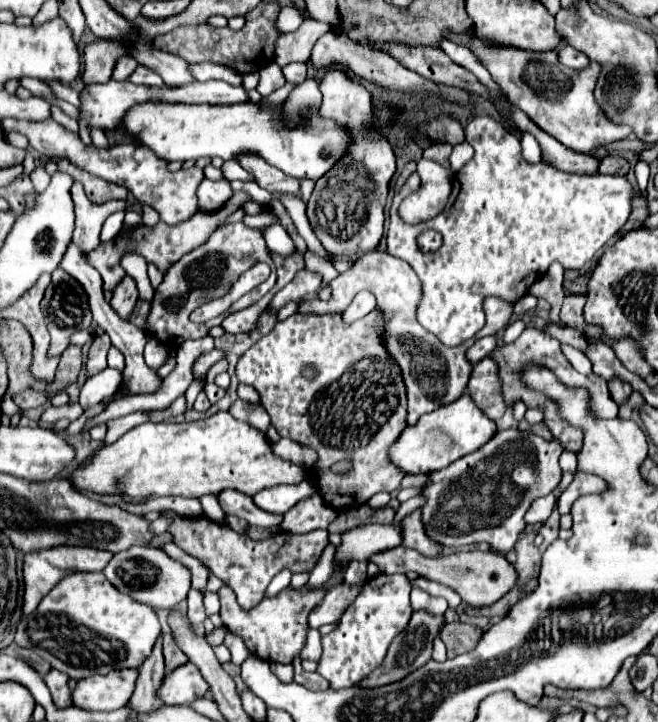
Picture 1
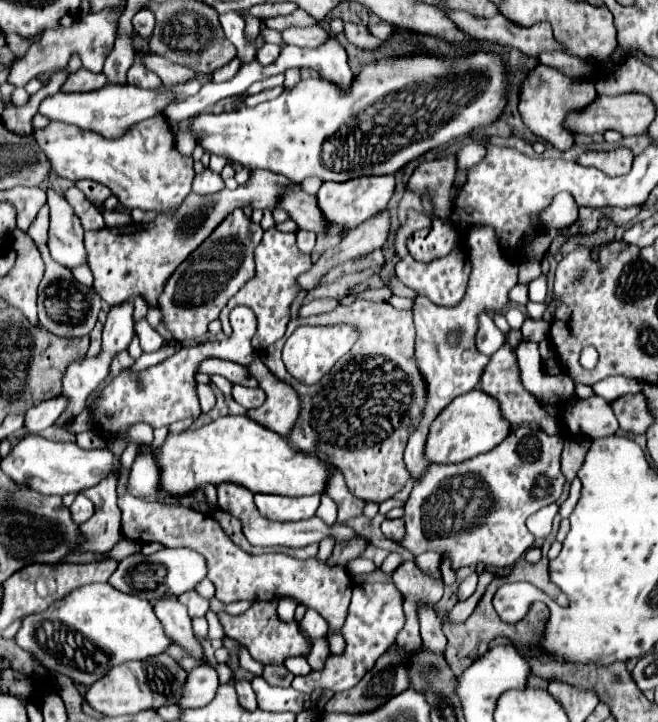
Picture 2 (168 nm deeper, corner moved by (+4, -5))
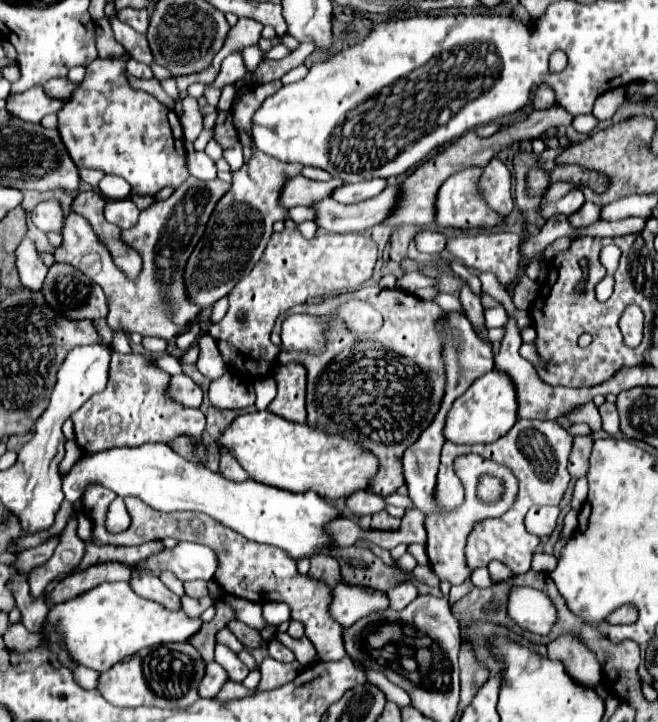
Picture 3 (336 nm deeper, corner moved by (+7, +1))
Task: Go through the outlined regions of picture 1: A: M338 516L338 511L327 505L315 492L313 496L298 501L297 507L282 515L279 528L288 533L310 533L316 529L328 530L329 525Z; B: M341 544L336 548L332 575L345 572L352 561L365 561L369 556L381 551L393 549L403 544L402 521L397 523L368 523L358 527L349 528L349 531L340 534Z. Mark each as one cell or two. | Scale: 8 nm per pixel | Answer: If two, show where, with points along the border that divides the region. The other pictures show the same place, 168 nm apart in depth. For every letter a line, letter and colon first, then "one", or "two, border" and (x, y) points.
A: one
B: one

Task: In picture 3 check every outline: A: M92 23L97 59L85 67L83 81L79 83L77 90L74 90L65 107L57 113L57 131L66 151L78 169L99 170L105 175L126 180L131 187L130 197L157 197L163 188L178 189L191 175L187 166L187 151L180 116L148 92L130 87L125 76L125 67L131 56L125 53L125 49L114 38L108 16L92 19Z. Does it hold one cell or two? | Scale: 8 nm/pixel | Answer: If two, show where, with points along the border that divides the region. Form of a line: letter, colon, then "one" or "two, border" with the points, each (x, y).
A: two, border (125, 54), (120, 58), (97, 59)

